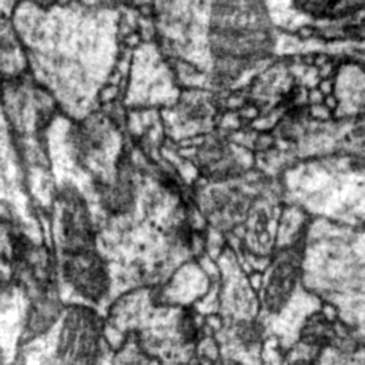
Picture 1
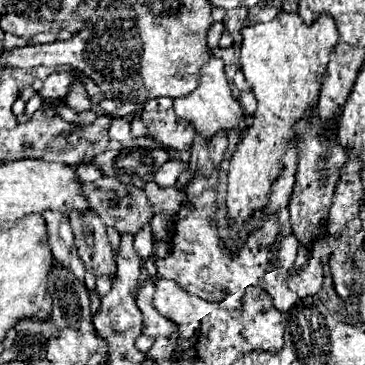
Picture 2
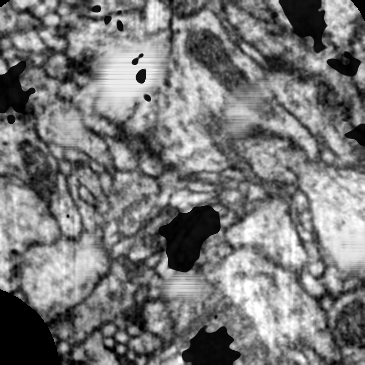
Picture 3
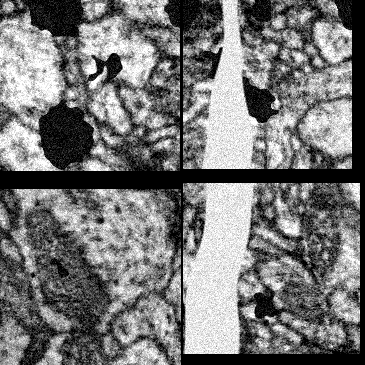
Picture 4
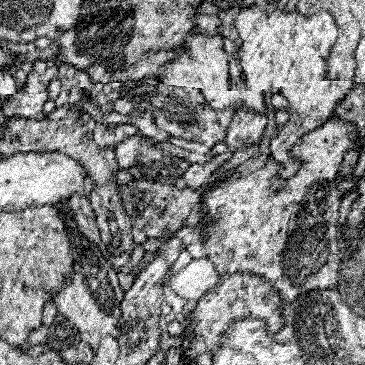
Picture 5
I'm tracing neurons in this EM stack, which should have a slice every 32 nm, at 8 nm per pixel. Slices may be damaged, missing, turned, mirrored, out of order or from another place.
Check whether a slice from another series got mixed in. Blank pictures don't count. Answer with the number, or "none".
none

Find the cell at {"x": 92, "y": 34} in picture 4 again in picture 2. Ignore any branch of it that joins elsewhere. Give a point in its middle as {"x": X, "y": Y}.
{"x": 212, "y": 108}

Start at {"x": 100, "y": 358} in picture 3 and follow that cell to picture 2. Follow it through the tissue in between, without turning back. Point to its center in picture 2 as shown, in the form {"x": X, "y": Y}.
{"x": 0, "y": 116}

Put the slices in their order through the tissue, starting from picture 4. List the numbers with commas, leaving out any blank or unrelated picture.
4, 5, 1, 3, 2

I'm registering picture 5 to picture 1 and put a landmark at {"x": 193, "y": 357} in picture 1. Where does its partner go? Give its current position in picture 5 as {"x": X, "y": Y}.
{"x": 184, "y": 355}

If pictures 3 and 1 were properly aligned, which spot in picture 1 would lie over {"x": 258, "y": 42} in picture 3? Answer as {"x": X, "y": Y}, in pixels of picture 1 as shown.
{"x": 39, "y": 249}

